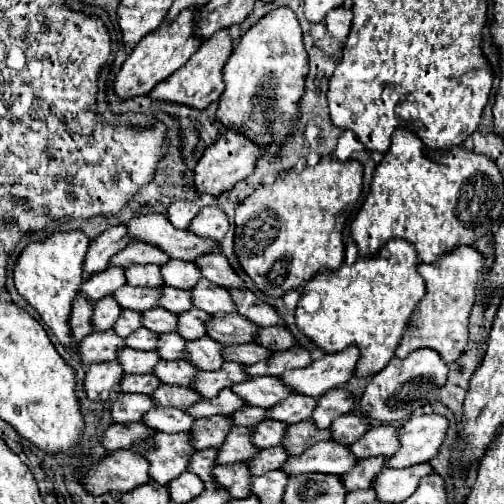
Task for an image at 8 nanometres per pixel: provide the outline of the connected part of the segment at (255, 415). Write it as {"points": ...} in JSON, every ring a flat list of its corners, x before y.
{"points":[[248,406,248,408,242,408,240,412,234,412,232,414,232,420,238,424,238,426,248,426,248,428,254,428,258,426,260,422,268,420,266,418,266,408,256,408,256,406]]}

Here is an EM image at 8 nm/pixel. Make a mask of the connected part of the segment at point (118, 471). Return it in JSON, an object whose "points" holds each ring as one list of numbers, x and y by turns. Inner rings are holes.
{"points":[[116,450,104,458,102,464,88,468,88,480,82,480,90,494,130,492,150,482,148,460,134,450]]}

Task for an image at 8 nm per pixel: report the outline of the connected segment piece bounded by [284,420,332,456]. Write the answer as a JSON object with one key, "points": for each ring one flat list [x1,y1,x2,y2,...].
{"points":[[312,420,306,422,298,422,294,426,290,426,288,436,284,440,284,448,288,448,288,452,292,456,302,454,308,446,316,444,318,440,330,440,332,430,320,430]]}

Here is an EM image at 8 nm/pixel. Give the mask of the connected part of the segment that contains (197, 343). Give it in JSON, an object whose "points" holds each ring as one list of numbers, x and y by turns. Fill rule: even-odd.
{"points":[[204,336,200,340,194,340,192,344,188,344,192,348,192,364,200,364,200,370,218,370,224,364,224,344,220,344,218,340]]}

